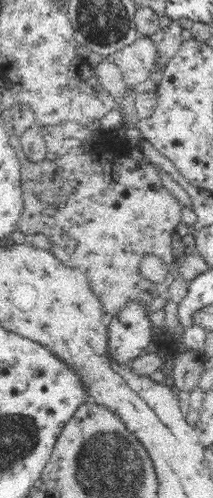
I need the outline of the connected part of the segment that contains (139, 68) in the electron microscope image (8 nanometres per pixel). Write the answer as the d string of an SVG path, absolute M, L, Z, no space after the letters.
M140 36L130 46L114 53L111 60L120 70L128 88L133 88L154 71L157 54L157 45L150 36Z

